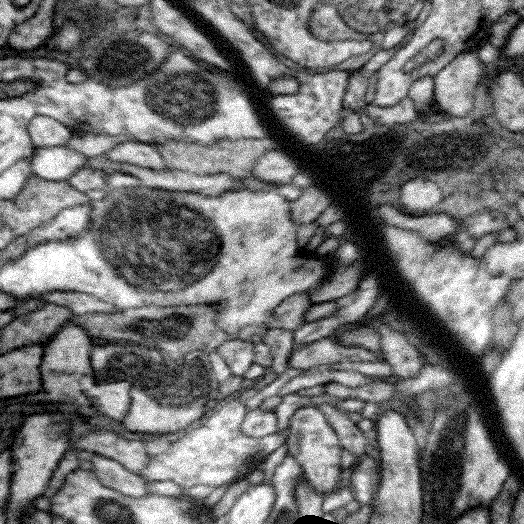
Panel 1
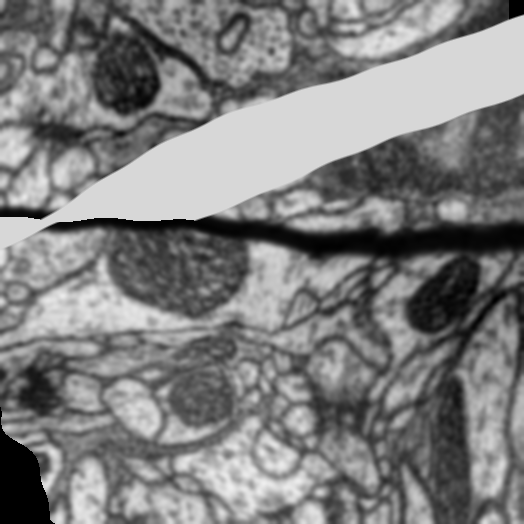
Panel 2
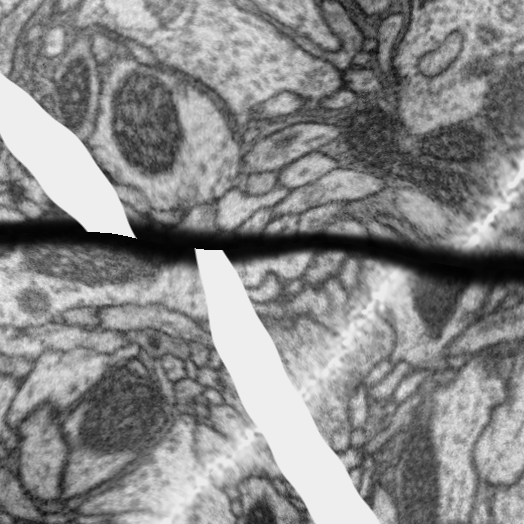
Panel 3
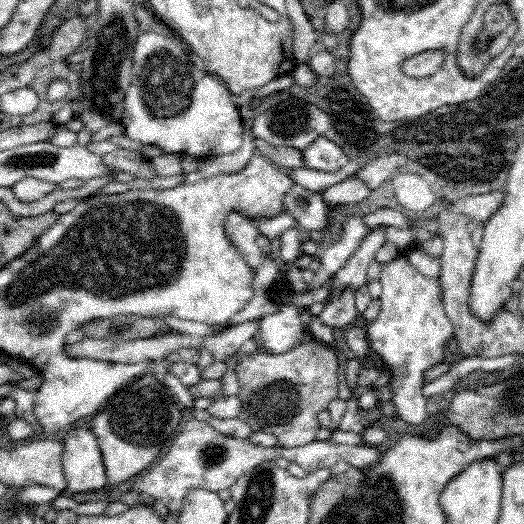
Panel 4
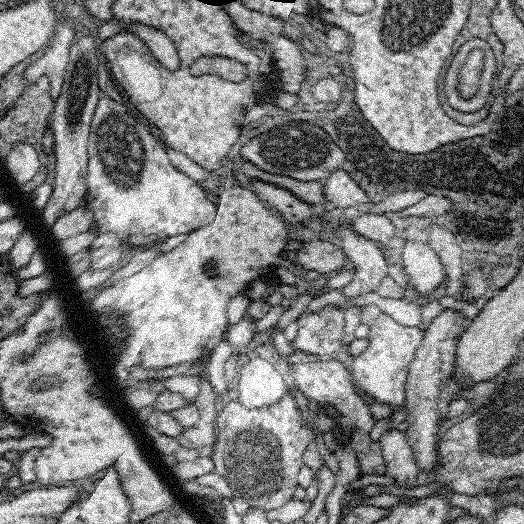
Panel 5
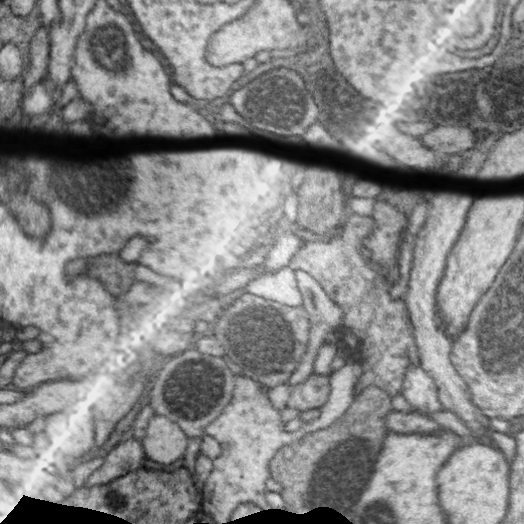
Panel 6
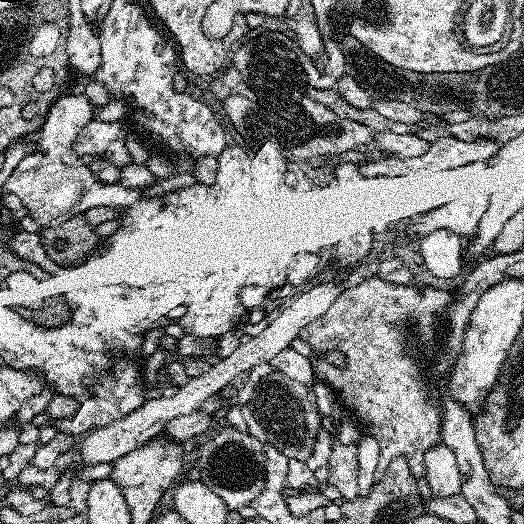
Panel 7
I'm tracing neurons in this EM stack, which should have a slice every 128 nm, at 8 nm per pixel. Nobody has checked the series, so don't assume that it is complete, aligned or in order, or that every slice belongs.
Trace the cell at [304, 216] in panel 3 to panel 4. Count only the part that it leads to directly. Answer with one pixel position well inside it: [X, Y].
[351, 191]

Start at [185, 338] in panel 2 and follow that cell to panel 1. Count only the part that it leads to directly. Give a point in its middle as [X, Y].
[78, 304]

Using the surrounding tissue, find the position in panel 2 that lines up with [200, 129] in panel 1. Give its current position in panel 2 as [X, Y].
[135, 118]

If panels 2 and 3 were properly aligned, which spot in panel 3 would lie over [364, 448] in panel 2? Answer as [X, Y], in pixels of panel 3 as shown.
[339, 419]

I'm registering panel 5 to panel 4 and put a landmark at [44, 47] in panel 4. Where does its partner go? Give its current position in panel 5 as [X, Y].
[12, 114]

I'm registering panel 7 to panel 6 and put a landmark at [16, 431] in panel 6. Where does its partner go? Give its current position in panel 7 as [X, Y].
[53, 498]

